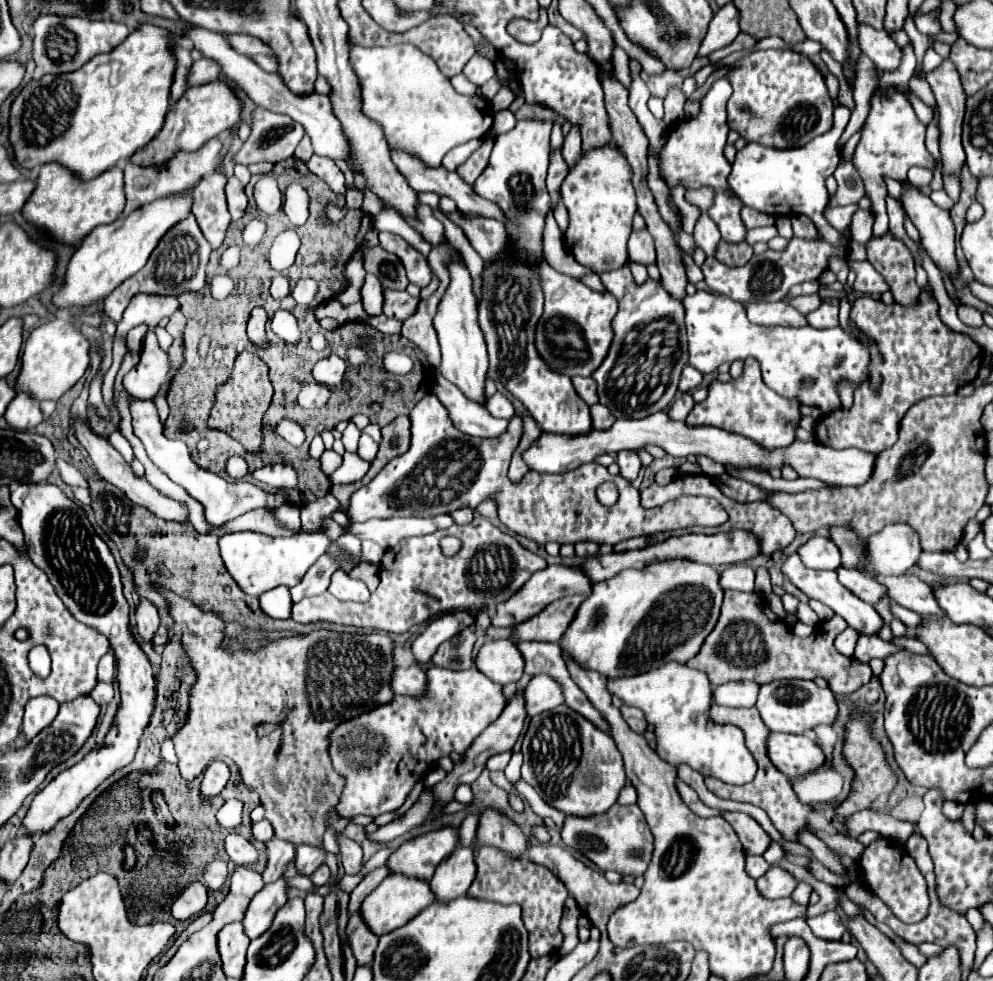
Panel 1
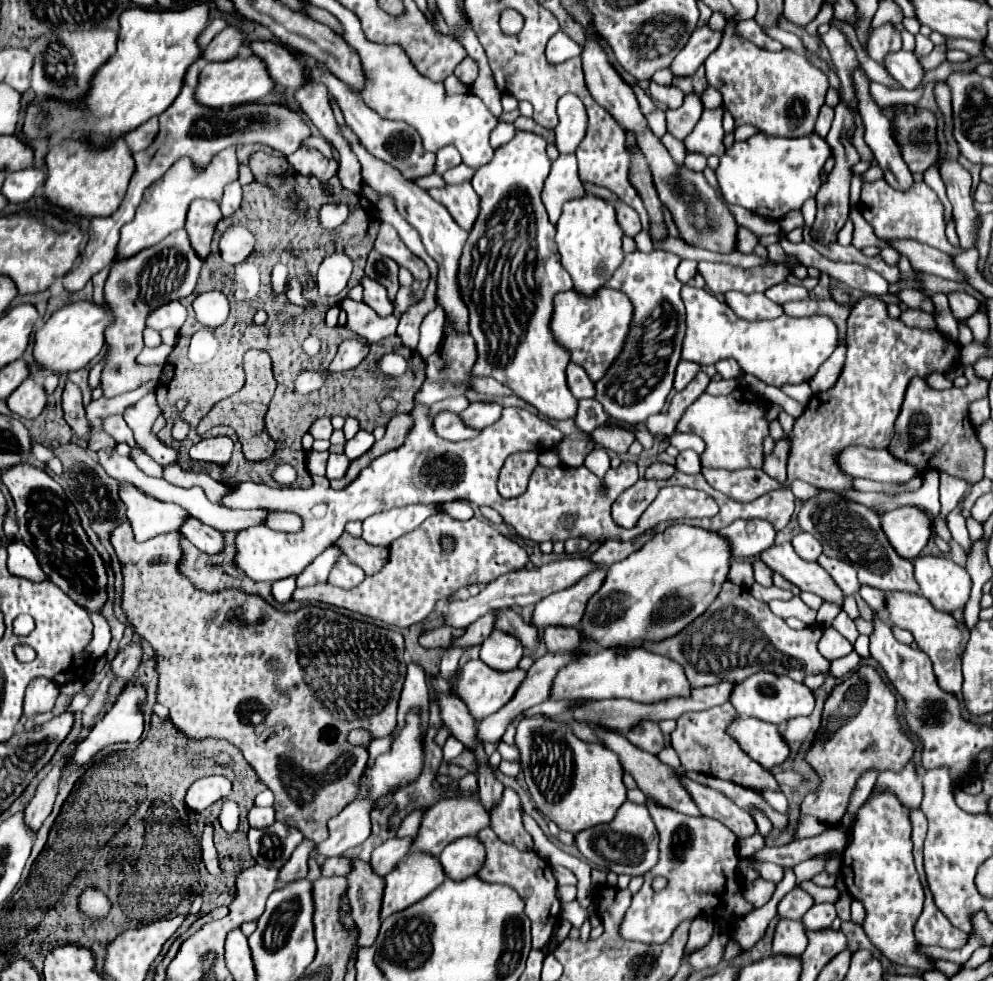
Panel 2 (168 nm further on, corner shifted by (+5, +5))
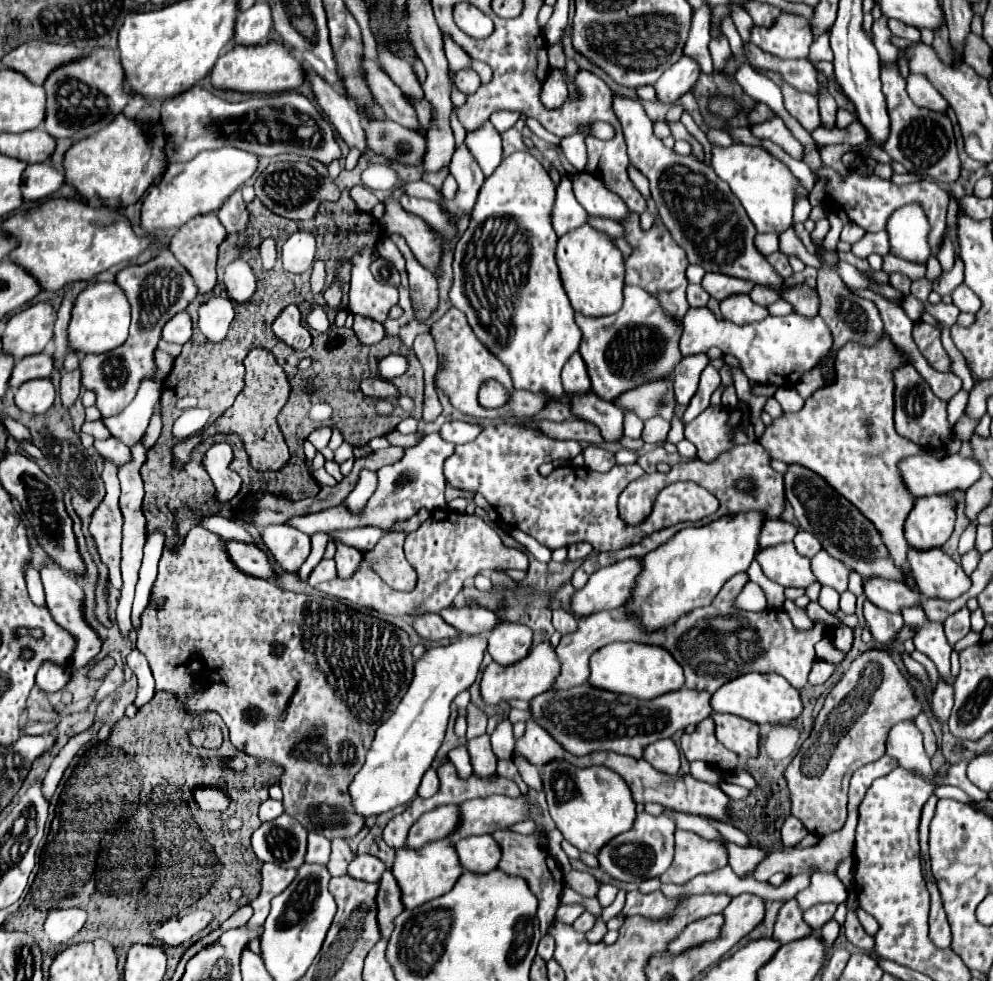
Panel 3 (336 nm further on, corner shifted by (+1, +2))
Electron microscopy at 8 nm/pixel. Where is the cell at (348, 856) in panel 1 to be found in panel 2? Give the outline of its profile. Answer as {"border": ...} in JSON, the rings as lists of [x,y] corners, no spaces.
{"border":[[[354,860],[354,870],[346,876],[350,882],[348,900],[352,906],[352,918],[360,932],[360,946],[372,946],[380,930],[380,906],[384,878],[374,874],[372,866],[362,860]]]}

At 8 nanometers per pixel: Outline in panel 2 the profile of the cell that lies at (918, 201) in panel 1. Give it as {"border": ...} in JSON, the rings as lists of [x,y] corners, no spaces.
{"border":[[[858,66],[858,70],[854,70],[854,96],[858,96],[858,114],[862,118],[864,124],[864,142],[868,144],[868,148],[872,150],[878,166],[884,170],[884,180],[894,186],[896,190],[908,190],[912,186],[912,174],[908,170],[908,166],[902,160],[902,154],[890,134],[890,120],[886,116],[882,116],[882,106],[878,106],[870,94],[870,78],[864,74],[864,70]]]}

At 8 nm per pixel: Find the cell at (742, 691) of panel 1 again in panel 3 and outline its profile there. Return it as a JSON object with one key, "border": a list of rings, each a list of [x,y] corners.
{"border":[[[578,685],[566,691],[546,691],[534,697],[532,717],[552,733],[558,743],[572,755],[586,755],[592,751],[616,751],[630,757],[642,757],[642,747],[650,741],[672,737],[686,725],[696,725],[712,713],[712,693],[706,691],[670,691],[662,697],[642,701],[618,693],[602,693],[590,685]]]}

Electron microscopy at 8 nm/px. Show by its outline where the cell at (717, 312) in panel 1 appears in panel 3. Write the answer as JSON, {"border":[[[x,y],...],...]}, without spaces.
{"border":[[[692,307],[684,317],[684,331],[680,339],[680,351],[684,357],[696,353],[708,353],[710,347],[722,349],[724,355],[734,355],[746,377],[754,383],[774,385],[774,377],[780,375],[786,383],[796,385],[806,371],[812,371],[818,361],[832,349],[832,333],[820,315],[804,317],[798,313],[786,317],[766,317],[758,323],[736,325],[726,319],[716,319],[708,307]]]}

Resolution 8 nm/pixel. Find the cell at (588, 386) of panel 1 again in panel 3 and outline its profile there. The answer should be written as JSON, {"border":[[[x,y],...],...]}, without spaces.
{"border":[[[574,353],[570,361],[562,369],[562,385],[566,395],[584,395],[592,389],[586,363],[582,361],[580,353]]]}

